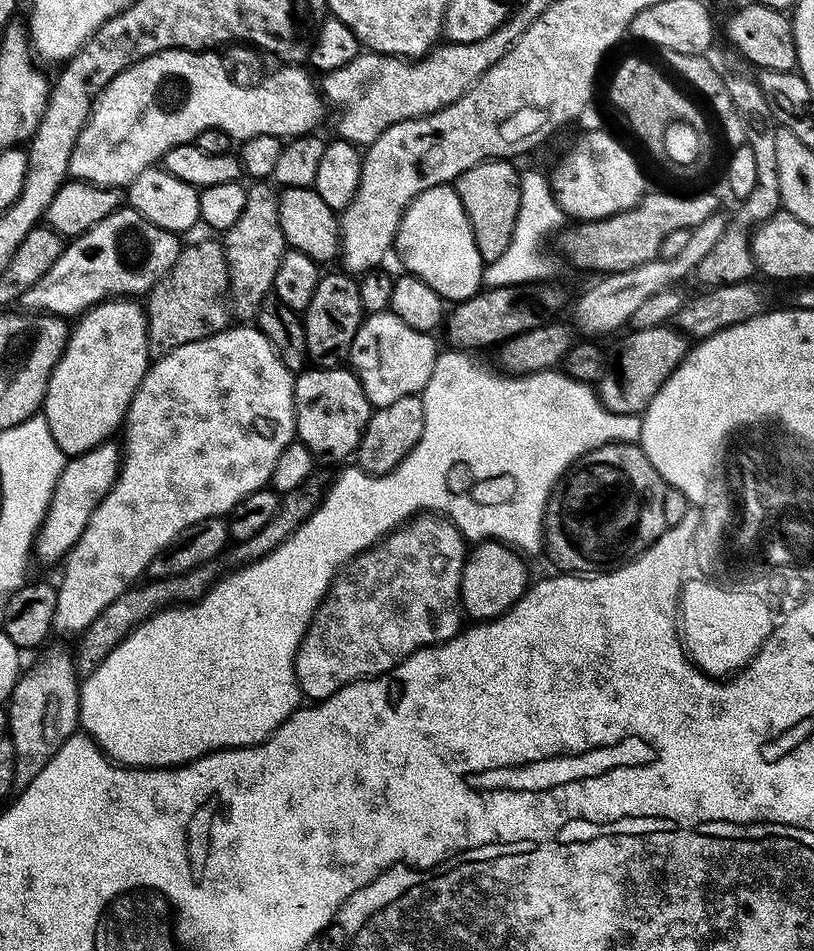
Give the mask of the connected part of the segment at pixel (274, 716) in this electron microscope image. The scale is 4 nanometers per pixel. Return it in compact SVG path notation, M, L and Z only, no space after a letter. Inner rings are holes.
M464 350L441 351L434 362L434 374L430 374L430 382L424 388L422 399L426 410L426 426L422 430L422 438L414 450L410 450L408 459L381 476L371 476L369 472L363 472L359 466L351 466L333 484L327 485L326 491L319 506L298 526L293 536L288 536L282 546L278 546L270 554L266 554L261 560L253 564L237 567L236 572L224 576L215 581L212 587L204 593L204 597L190 604L165 608L162 612L155 612L149 620L137 626L129 636L90 674L80 686L80 723L79 727L87 735L92 737L94 743L108 755L109 760L116 761L117 765L125 768L178 768L181 764L188 764L197 760L200 756L207 756L222 748L249 748L255 744L261 744L271 732L278 730L282 722L288 720L288 715L295 712L302 704L302 693L296 681L294 670L294 658L302 638L306 634L308 624L316 608L324 600L337 572L347 565L348 561L355 558L359 552L371 548L373 544L380 543L393 528L398 528L411 520L413 516L432 514L437 509L442 510L443 515L451 520L453 526L464 536L465 541L479 542L481 540L498 540L501 544L516 549L521 554L541 551L544 542L544 515L548 499L554 485L560 481L564 471L579 456L585 456L590 450L600 448L604 444L617 442L636 442L640 438L640 416L627 416L626 414L614 414L602 406L599 395L594 391L593 385L578 382L573 376L560 370L547 372L535 372L529 376L510 376L501 374L499 371L491 372L480 360L475 360L475 355ZM415 460L444 460L444 473L440 480L444 483L444 496L436 493L436 476L428 468L415 464Z

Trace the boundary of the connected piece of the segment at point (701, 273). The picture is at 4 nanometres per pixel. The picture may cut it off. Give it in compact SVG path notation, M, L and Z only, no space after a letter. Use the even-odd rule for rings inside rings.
M724 76L726 94L734 102L734 110L738 110L738 118L742 118L742 126L746 126L746 143L754 150L754 174L756 185L754 190L744 200L739 201L740 209L733 220L724 225L722 238L714 245L702 262L698 262L694 273L695 279L701 280L701 285L709 288L737 284L743 280L752 280L756 272L756 263L752 257L752 233L756 225L769 220L775 212L781 211L780 195L778 194L778 161L776 161L775 137L778 127L772 117L770 102L766 102L766 94L762 94L759 79L748 76Z

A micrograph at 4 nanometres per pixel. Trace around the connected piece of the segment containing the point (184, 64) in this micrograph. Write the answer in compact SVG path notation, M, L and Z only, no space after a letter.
M171 48L147 56L118 73L93 100L92 111L74 142L68 175L73 180L124 190L134 182L134 178L138 178L138 174L142 174L142 170L163 161L164 155L174 146L193 143L202 130L217 128L236 142L258 138L258 134L291 138L315 133L326 104L321 89L312 85L311 75L313 73L304 66L280 66L280 76L272 76L264 88L257 92L244 92L244 88L232 88L232 84L224 80L224 71L216 60L216 50L187 52Z

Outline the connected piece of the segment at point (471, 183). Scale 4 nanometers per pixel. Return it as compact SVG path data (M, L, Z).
M511 159L484 160L478 166L470 166L457 180L454 187L466 210L466 218L472 227L478 254L482 254L485 264L502 258L510 238L514 234L514 222L518 218L520 205L520 172Z

